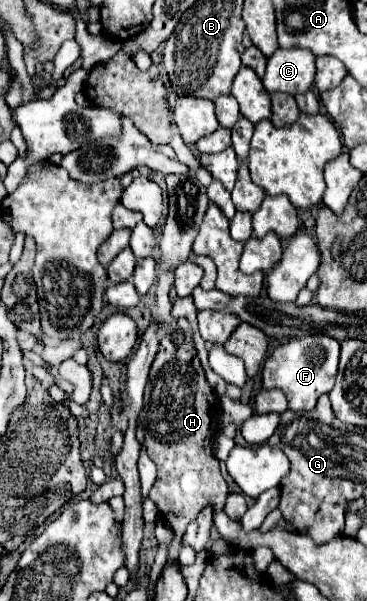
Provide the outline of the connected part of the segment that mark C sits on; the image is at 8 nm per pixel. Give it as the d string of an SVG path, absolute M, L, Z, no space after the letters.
M278 48L268 58L264 86L268 92L302 94L310 90L316 74L316 56L302 48Z

